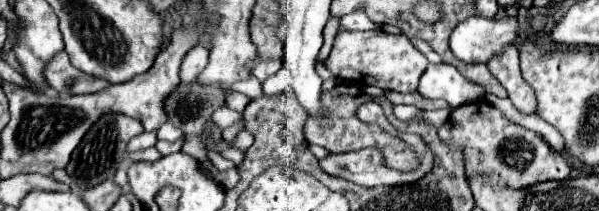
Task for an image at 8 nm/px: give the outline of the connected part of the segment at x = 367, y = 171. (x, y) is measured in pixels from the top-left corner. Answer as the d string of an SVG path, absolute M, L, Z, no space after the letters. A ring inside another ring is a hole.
M399 133L409 145L413 145L413 151L417 151L419 159L421 159L421 167L413 173L401 173L401 171L395 171L395 169L389 169L385 165L385 157L383 153L377 149L377 147L365 147L365 149L359 149L359 151L353 151L353 153L345 153L345 155L329 155L325 159L321 159L321 167L325 173L333 175L333 177L341 177L341 179L347 179L351 183L357 183L357 185L363 185L363 187L379 187L379 185L405 185L405 183L415 183L419 179L423 179L427 173L433 171L435 167L435 155L433 151L427 147L427 143L415 135L415 133Z

